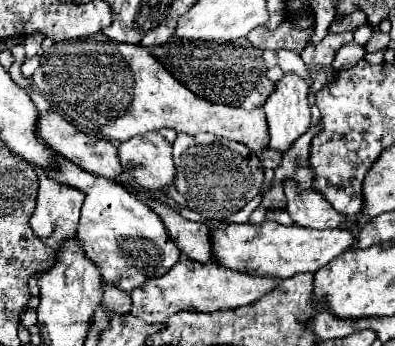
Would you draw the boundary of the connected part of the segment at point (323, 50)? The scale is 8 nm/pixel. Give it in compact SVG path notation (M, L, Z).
M343 32L343 34L327 34L321 42L317 44L307 44L301 53L304 62L315 64L315 66L329 66L337 54L337 50L353 40L353 32Z

